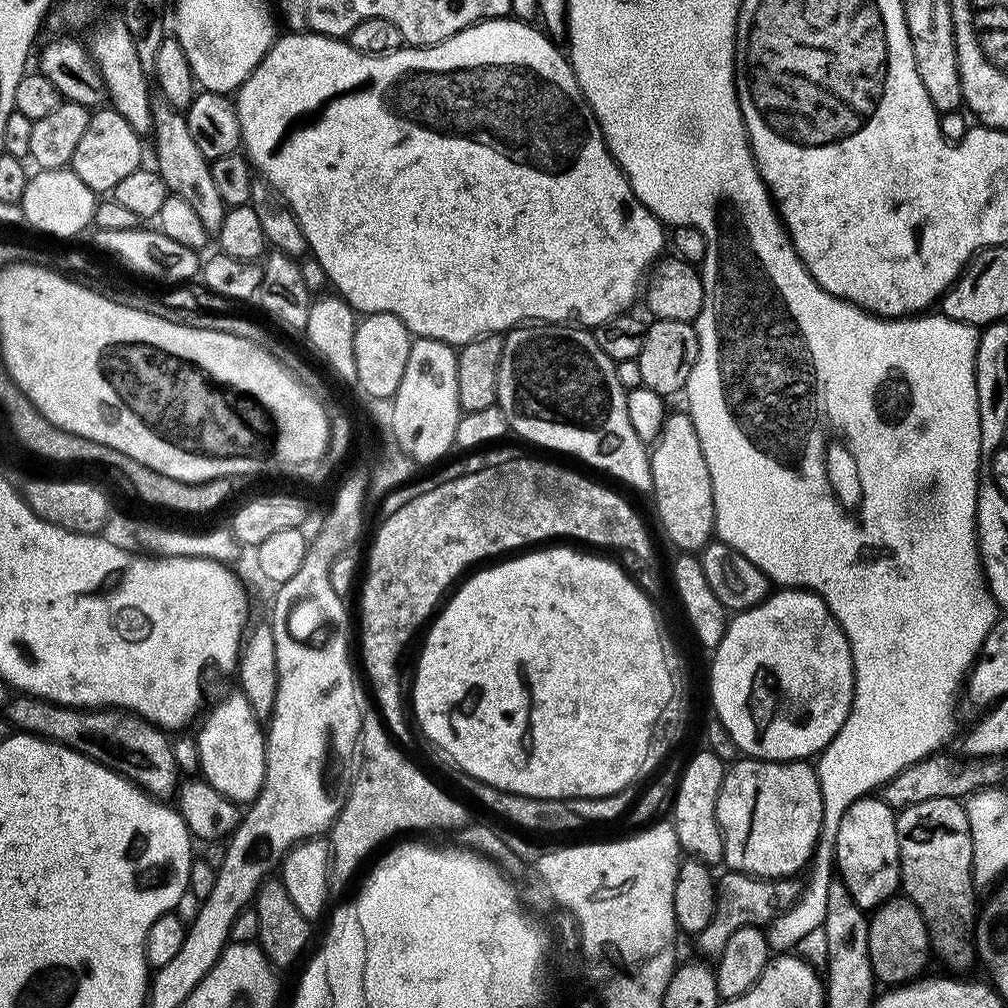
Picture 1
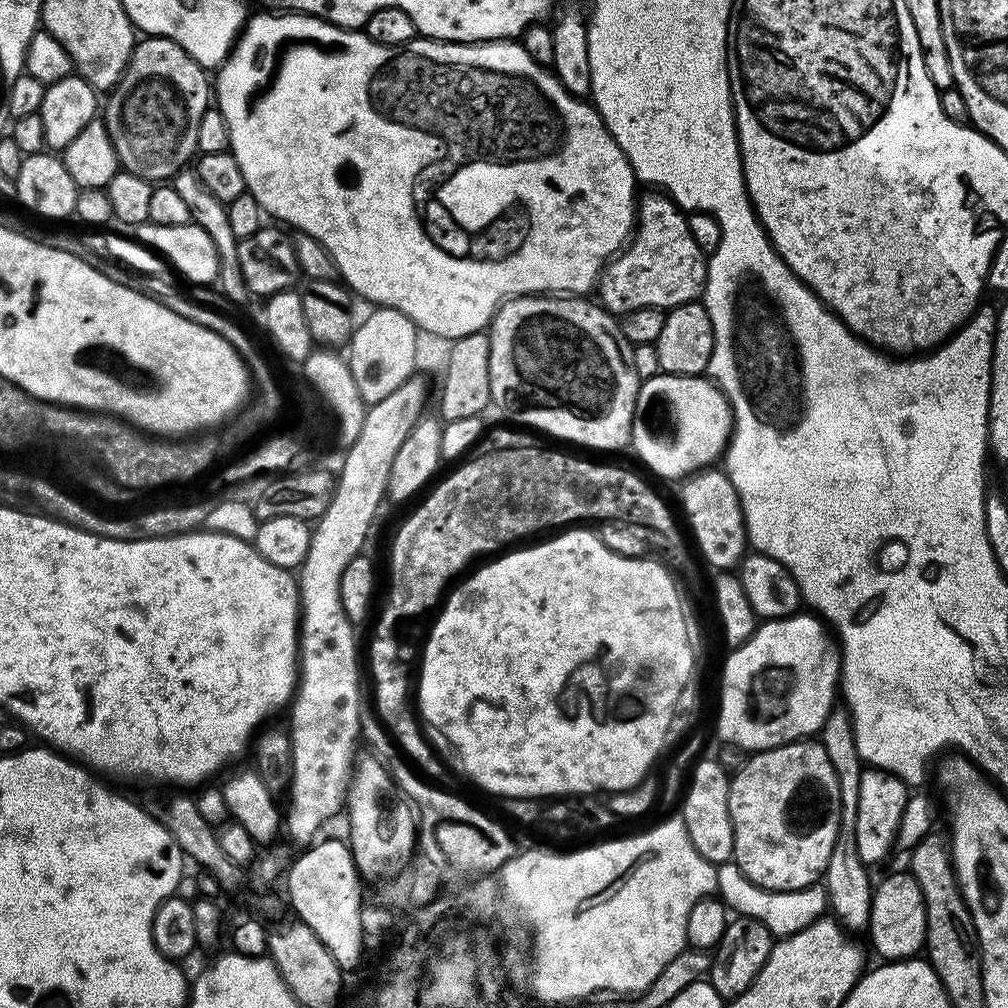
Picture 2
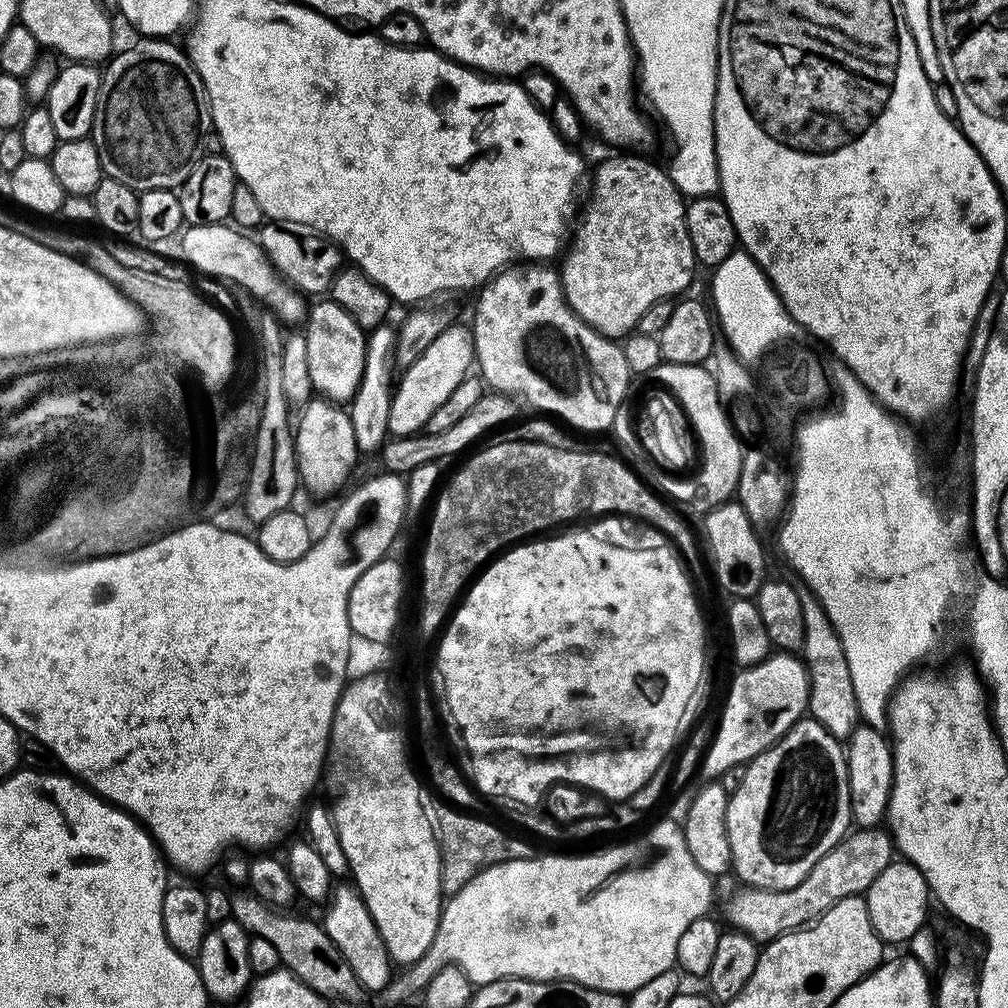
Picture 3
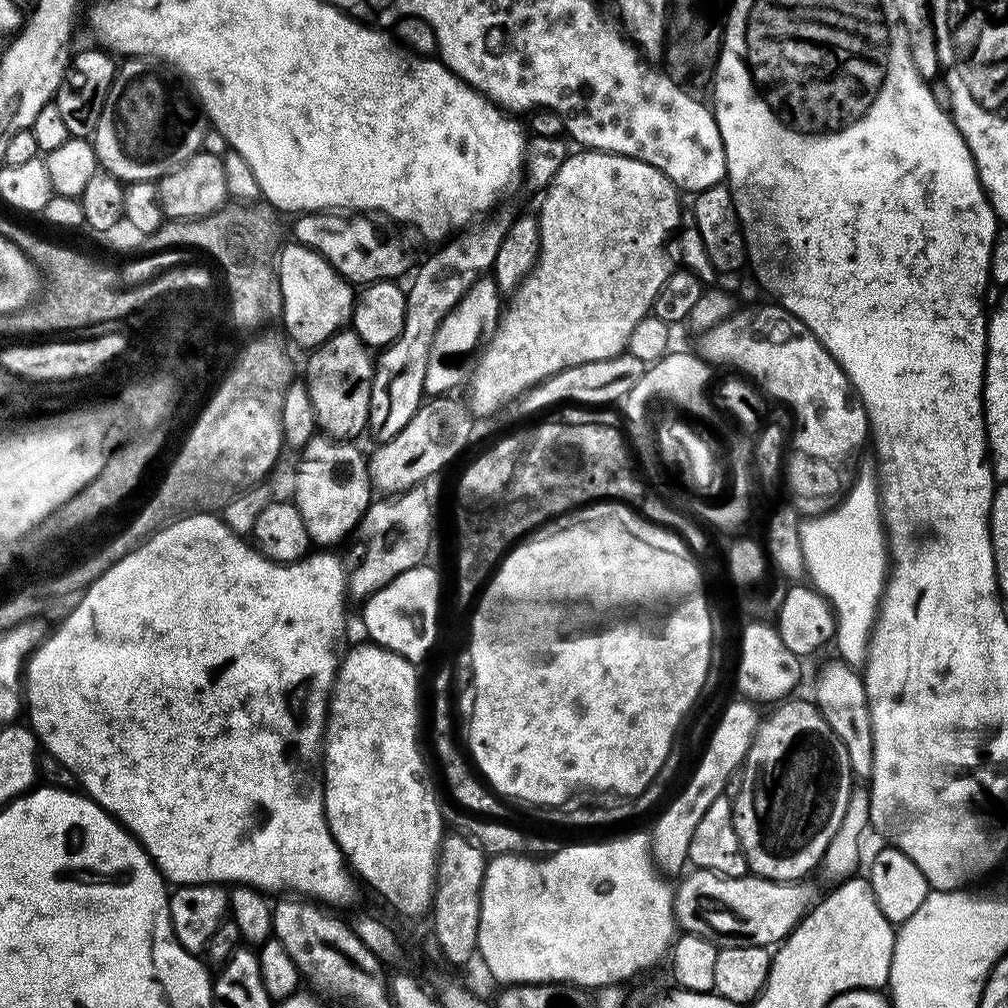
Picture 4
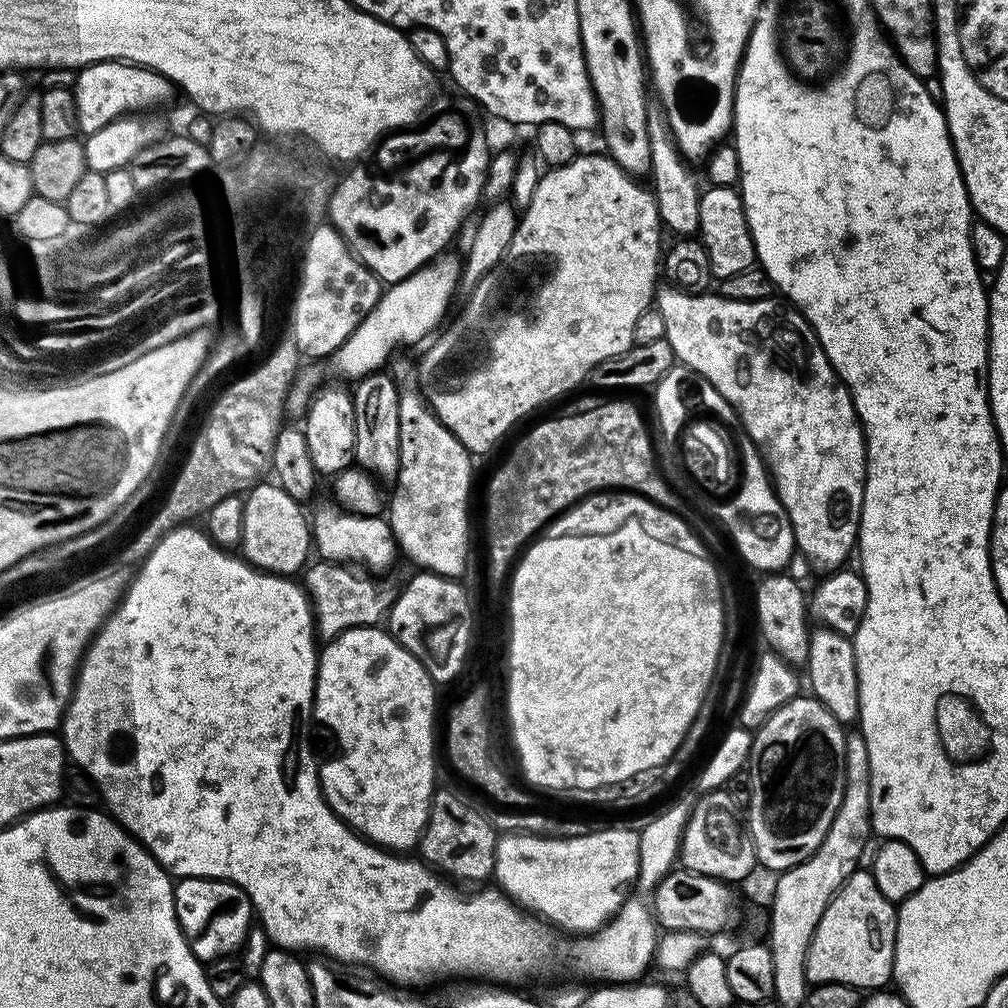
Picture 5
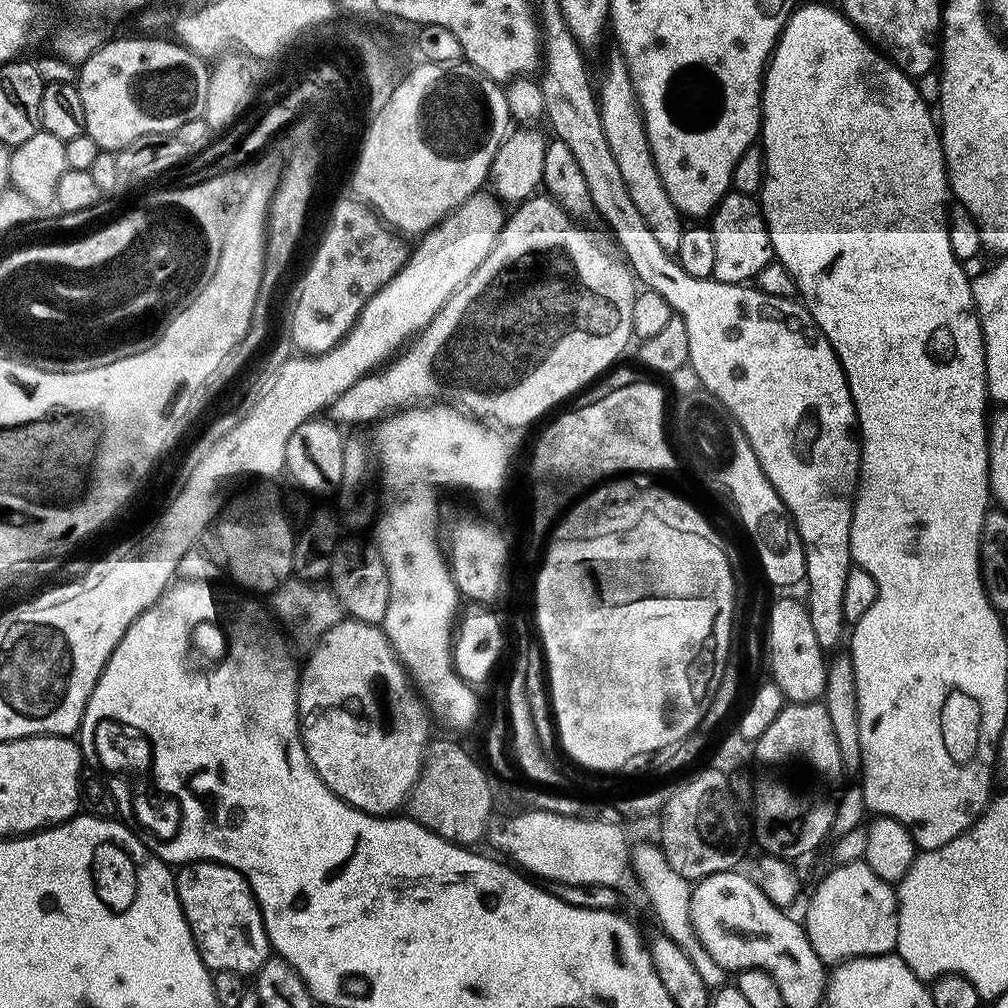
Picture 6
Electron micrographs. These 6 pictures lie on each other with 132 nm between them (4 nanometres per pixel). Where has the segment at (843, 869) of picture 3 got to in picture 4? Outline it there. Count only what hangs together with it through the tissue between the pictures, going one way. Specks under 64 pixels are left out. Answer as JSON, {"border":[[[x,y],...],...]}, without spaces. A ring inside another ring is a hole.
{"border":[[[700,869],[689,873],[674,890],[677,927],[687,935],[704,936],[717,947],[773,947],[792,932],[815,901],[809,882],[781,882],[751,874],[725,877]]]}

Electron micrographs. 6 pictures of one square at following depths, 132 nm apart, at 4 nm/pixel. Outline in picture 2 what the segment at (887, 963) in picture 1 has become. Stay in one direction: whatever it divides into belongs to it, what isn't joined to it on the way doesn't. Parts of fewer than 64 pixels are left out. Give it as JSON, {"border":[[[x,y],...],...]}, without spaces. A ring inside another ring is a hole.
{"border":[[[911,871],[896,872],[875,885],[872,894],[872,909],[868,919],[867,935],[872,935],[872,944],[876,952],[885,961],[907,960],[924,948],[926,934],[926,906],[922,890]]]}

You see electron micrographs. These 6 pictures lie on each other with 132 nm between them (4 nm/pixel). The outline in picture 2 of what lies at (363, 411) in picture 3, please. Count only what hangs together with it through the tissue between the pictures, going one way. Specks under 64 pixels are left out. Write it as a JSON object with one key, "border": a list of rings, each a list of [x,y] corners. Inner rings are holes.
{"border":[[[377,307],[372,310],[364,322],[353,329],[352,338],[348,343],[346,354],[348,368],[351,370],[351,377],[354,378],[354,384],[358,389],[359,398],[366,406],[377,404],[380,401],[388,400],[390,394],[402,385],[408,379],[415,375],[416,358],[418,356],[418,338],[420,338],[418,329],[412,320],[406,318],[401,311],[393,308]]]}

